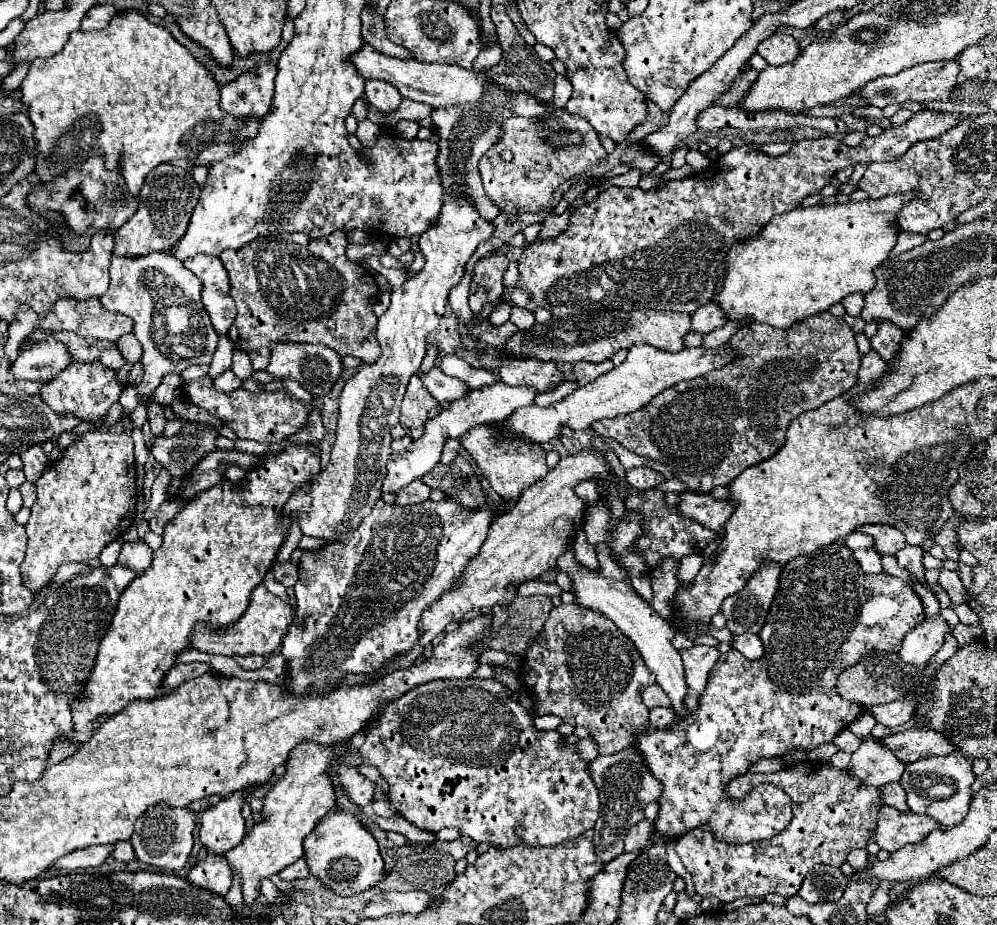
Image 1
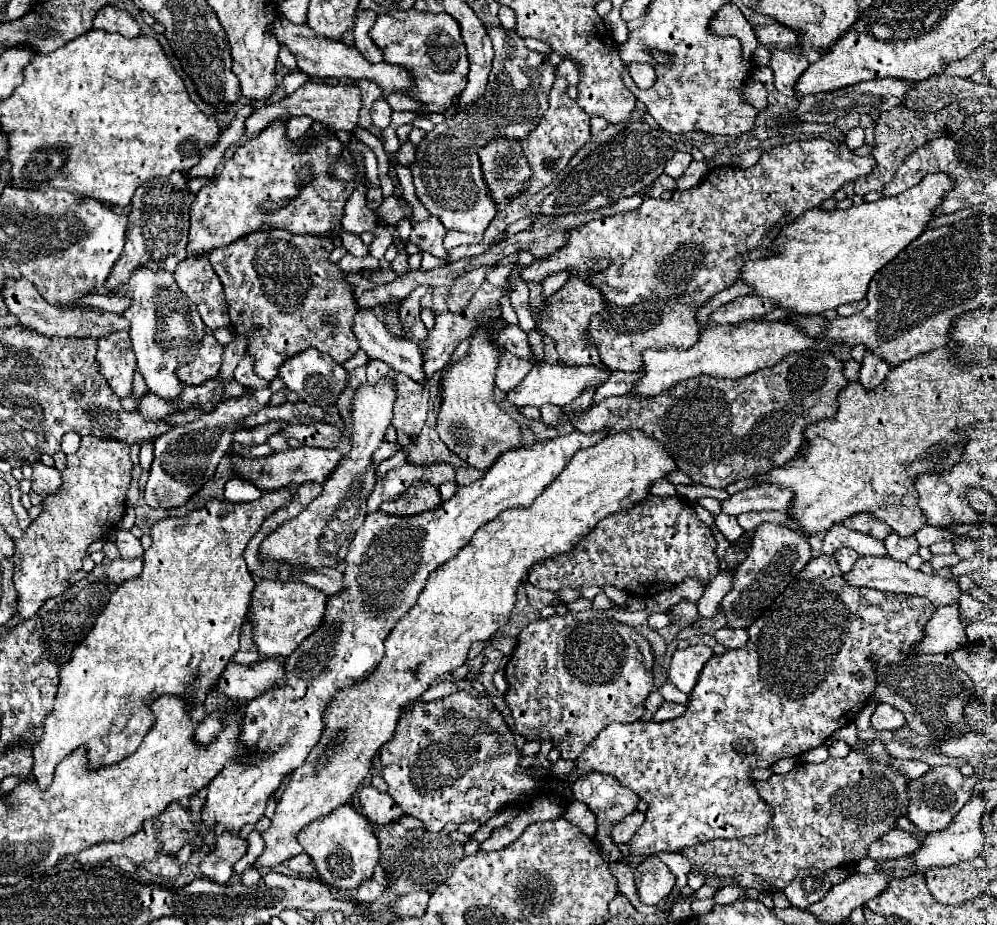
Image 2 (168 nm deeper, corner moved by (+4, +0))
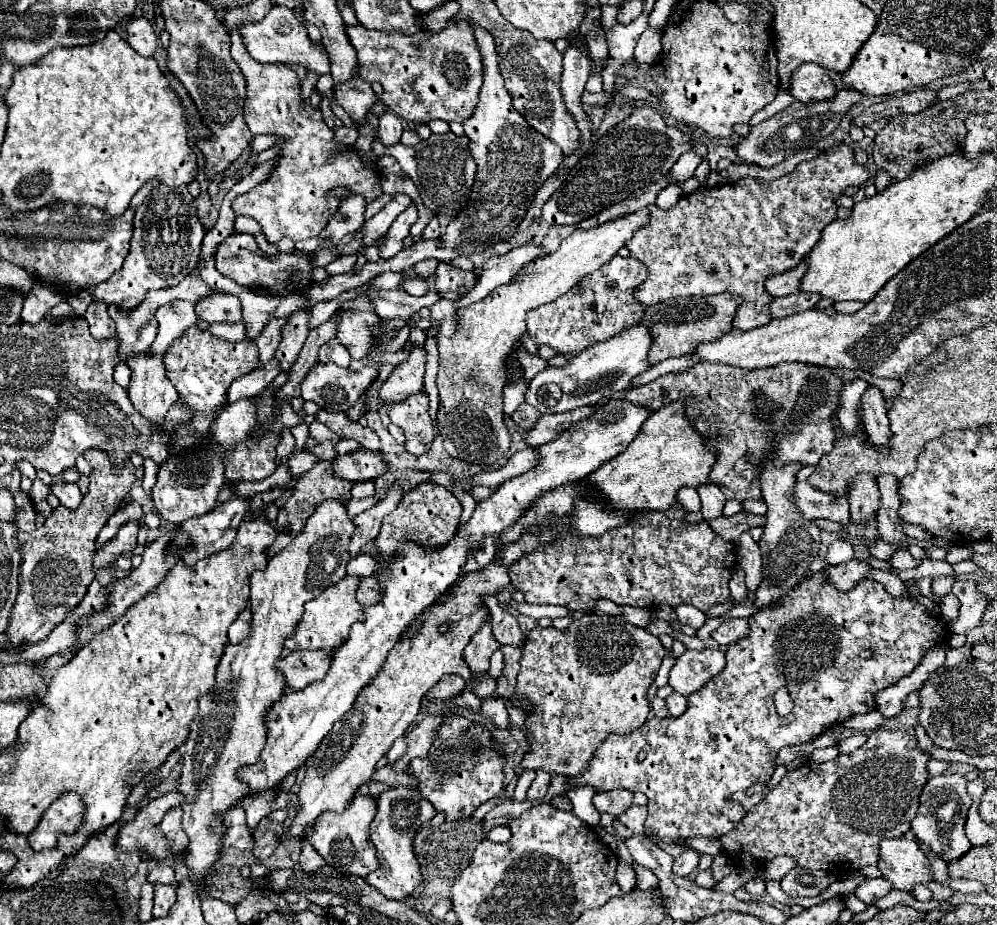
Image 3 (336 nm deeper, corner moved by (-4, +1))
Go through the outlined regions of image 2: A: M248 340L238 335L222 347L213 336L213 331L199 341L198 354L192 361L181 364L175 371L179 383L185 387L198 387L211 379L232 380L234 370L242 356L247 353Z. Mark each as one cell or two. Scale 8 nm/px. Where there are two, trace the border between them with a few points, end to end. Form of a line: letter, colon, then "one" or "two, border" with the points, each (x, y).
A: two, border (224, 347), (221, 367), (217, 377)

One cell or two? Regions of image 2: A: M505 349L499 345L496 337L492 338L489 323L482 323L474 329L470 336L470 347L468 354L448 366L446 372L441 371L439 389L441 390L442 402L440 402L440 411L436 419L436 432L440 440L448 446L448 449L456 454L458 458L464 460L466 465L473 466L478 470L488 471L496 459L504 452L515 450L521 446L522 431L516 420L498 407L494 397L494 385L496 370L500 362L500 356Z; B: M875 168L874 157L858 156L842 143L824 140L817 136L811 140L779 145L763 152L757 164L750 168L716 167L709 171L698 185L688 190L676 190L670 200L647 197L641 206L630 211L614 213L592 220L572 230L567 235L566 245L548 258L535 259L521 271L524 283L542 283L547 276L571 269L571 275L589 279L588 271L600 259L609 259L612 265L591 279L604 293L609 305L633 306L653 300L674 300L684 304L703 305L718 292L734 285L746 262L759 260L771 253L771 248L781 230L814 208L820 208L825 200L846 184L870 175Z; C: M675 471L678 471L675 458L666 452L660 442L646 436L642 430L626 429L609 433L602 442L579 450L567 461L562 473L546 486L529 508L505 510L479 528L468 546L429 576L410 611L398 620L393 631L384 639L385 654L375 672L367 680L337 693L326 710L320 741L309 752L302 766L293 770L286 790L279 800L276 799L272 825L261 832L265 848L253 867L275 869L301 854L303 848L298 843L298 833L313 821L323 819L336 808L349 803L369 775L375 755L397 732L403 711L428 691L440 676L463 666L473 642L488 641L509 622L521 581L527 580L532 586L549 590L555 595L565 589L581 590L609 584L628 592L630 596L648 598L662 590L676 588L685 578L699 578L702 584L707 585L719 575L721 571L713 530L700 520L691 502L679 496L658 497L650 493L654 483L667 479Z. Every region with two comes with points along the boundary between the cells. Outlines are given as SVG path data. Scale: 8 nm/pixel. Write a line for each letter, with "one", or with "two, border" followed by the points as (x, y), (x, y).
A: one
B: one
C: two, border (650, 494), (631, 510), (605, 517), (568, 551), (538, 560), (526, 572), (525, 579)

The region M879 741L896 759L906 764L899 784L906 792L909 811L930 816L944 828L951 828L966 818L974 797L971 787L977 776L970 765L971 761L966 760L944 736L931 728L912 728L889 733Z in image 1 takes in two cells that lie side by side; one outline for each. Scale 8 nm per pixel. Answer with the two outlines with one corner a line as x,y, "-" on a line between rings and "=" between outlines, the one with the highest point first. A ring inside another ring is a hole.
912,728
889,733
879,741
896,756
896,759
903,761
906,765
924,758
945,756
957,750
954,745
950,745
950,742
944,739
944,736
931,728
=
956,750
945,756
924,758
907,764
899,781
907,795
907,809
915,814
930,816
944,828
962,822
970,809
974,797
971,787
977,777
970,762

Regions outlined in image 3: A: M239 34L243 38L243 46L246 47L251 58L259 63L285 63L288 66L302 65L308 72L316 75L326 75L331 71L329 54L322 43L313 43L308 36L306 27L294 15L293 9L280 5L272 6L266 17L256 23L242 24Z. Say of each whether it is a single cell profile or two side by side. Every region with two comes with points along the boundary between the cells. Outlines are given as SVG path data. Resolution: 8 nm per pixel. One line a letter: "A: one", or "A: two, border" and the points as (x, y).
A: one

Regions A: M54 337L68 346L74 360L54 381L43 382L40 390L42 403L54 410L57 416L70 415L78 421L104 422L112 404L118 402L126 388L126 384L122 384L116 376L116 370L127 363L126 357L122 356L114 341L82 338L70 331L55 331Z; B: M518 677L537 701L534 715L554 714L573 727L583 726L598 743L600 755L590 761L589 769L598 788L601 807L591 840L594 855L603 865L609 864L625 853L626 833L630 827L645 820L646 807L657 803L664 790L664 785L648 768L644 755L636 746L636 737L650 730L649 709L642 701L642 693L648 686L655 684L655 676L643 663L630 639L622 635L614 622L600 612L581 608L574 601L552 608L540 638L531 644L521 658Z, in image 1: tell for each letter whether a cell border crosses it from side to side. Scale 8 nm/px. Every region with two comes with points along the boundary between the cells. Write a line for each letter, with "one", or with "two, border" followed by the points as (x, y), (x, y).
A: two, border (73, 363), (75, 361), (98, 359), (106, 367), (112, 367), (115, 370)
B: two, border (635, 745), (627, 745), (614, 753), (600, 755)

